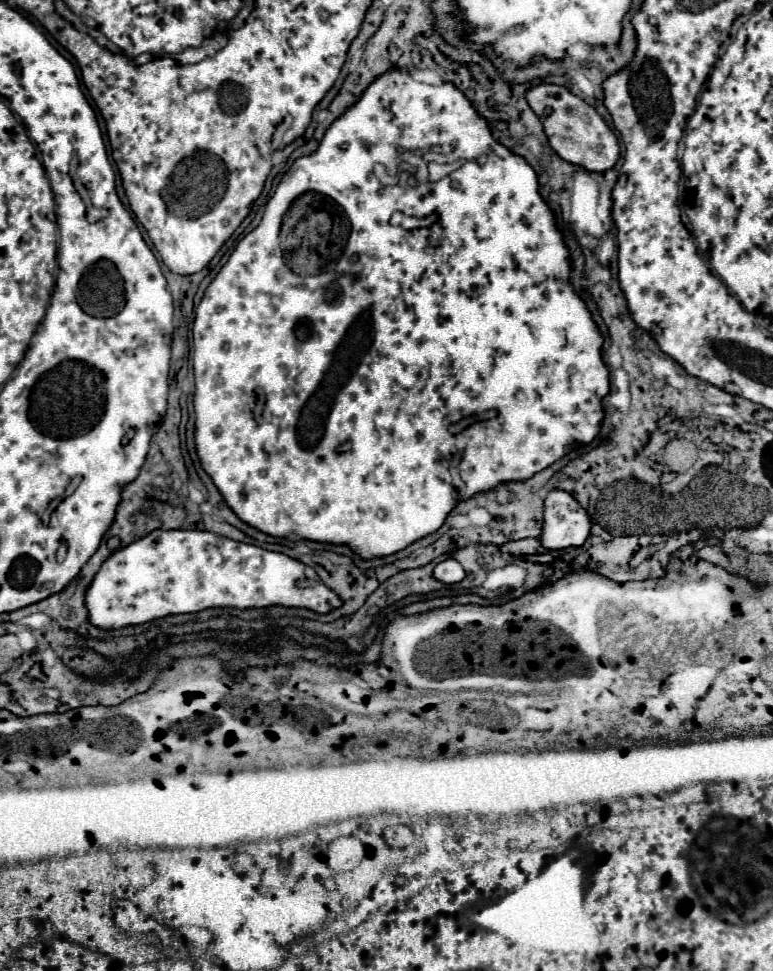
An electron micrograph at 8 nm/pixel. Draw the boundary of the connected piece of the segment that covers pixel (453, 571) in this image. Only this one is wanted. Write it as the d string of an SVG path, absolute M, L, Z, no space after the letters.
M447 558L435 566L435 578L445 582L445 584L455 584L455 582L461 582L465 578L465 570L457 560Z

